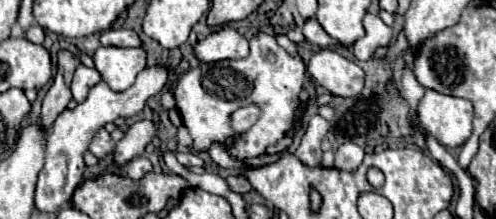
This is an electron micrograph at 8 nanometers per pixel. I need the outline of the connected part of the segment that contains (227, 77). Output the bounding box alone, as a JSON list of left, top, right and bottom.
[173,32,305,160]

